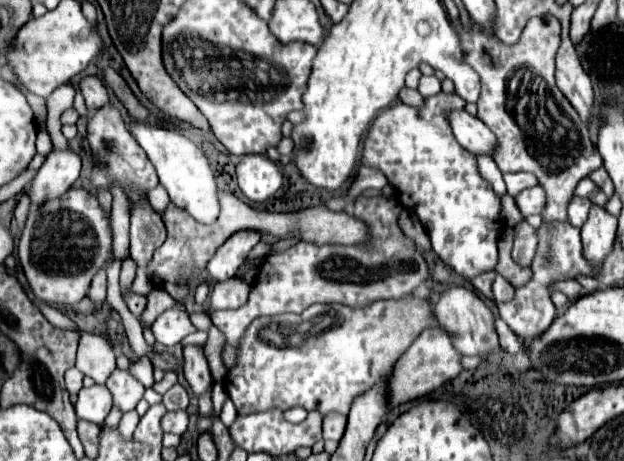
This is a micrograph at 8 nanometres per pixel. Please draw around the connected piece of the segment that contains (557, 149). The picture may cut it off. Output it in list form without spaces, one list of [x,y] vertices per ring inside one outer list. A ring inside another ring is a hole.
[[[542,16],[532,18],[528,26],[524,28],[524,34],[518,44],[508,46],[500,40],[492,40],[486,34],[478,30],[478,26],[472,26],[472,32],[468,34],[462,24],[456,26],[456,32],[462,40],[462,52],[466,56],[466,62],[478,72],[482,80],[482,92],[478,98],[478,118],[496,134],[496,150],[492,154],[498,168],[506,172],[532,172],[538,178],[538,184],[546,192],[546,206],[542,210],[544,224],[550,222],[566,222],[566,206],[570,204],[570,198],[574,196],[574,186],[586,178],[592,170],[602,166],[602,158],[596,150],[596,146],[590,142],[586,126],[580,122],[580,116],[570,106],[570,102],[564,98],[564,94],[558,90],[554,80],[554,56],[560,46],[560,22],[554,16]]]

